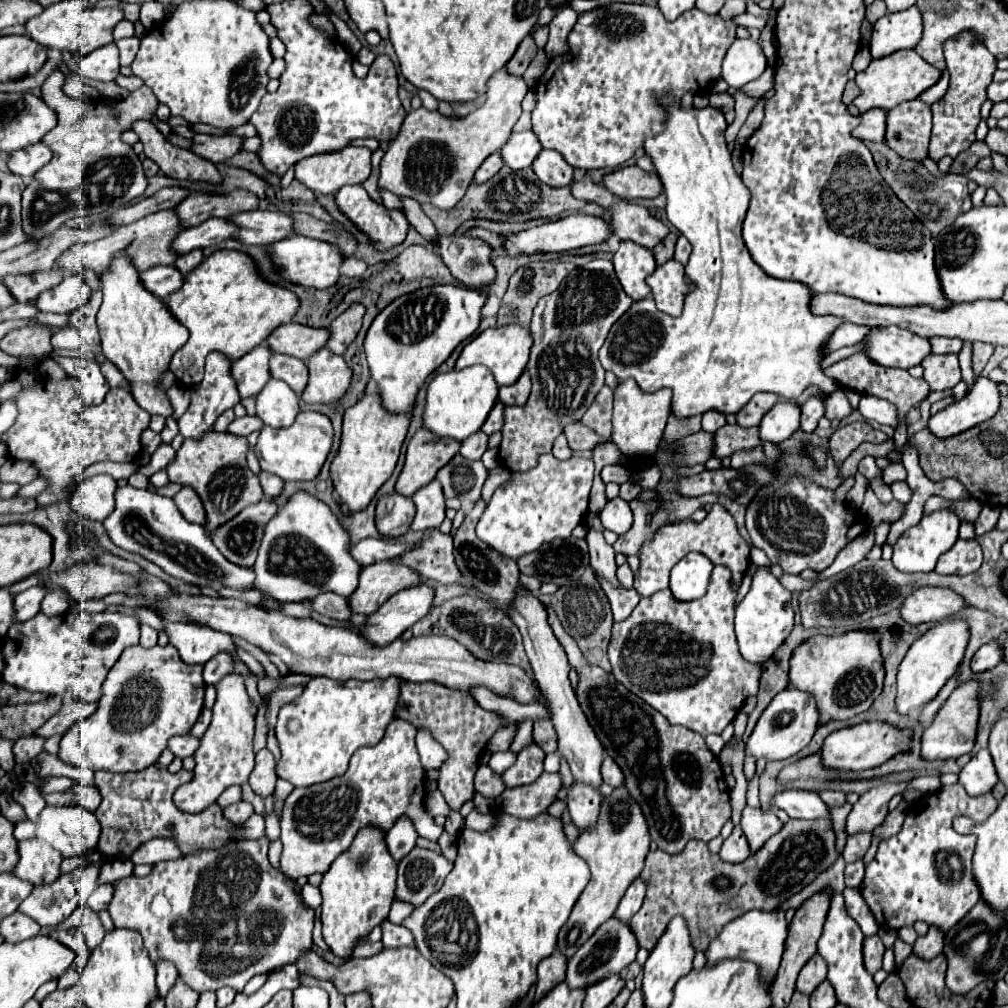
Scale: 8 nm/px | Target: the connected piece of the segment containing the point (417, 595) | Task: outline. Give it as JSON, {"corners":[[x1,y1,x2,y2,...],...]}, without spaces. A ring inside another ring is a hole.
{"corners":[[421,580,419,586,397,592,367,618,367,624,361,626,361,634,375,646,387,646,419,618,427,616,427,612,433,608,433,598,435,590,427,580]]}

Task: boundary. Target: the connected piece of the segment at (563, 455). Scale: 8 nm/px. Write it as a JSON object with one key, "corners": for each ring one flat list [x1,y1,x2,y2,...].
{"corners":[[561,434,561,436,555,440,555,444,553,444,553,456,559,458,559,460,567,460,567,458,573,456,571,448,567,446,567,438,565,438,565,434]]}

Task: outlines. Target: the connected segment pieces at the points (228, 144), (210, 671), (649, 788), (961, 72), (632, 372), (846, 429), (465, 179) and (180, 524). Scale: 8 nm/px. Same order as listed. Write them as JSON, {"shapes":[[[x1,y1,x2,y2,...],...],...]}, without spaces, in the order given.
{"shapes":[[[195,134,191,150,217,164,217,162,227,162,231,156,235,156,235,152,241,150,243,140,245,140,243,136,233,136,233,134,225,134,225,136]],[[219,652,217,656,213,656,203,670,203,680,205,684,217,684,221,678,225,678,227,674,237,673,244,679,253,678,259,681,260,677,249,671,248,667,239,659,234,660,227,652]],[[547,606,547,610,549,624,565,646,569,664,579,672,579,686,575,692,581,710,607,754,621,766,627,782,625,786,647,818,651,840,667,854,677,854,691,838,709,842,719,836,721,826,731,818,729,790,725,786,723,768,717,756,705,746,703,736,683,726,671,726,663,714,631,694,613,674,591,666,583,658,577,642,567,636,551,606]],[[963,30,959,38,947,40,943,44,943,54,947,60,947,70,949,70,951,80,949,80,947,94,931,106,933,134,931,134,931,144,929,144,929,158,933,160,939,160,943,156,957,158,963,150,967,150,975,142,975,128,981,120,979,108,987,100,985,90,993,80,993,72,997,70,995,56,969,30]],[[663,98,663,104,669,106,669,120,667,120,667,126,661,134,657,134,655,138,649,138,645,142,645,152,653,158,655,162,655,170,663,182,663,192,667,196,667,218,669,222,681,230,681,234,691,242,693,246,693,252,691,252,691,258,685,266,685,272,687,272,687,278,695,282,695,290,687,294,687,300,685,300,685,308,683,308,683,314,673,318,669,314,663,314,657,310,655,306,655,300,649,296,649,298,643,298,643,300,637,300,633,302,633,306,627,310,627,314,623,314,611,328,605,344,601,346,599,350,599,360,601,360,601,366,605,370,611,370,619,380,627,380,627,378,633,378,637,380,637,384,641,386,641,390,647,390,647,392,655,392,659,388,671,388,673,390,673,414,679,416,679,418,687,418,687,416,695,416,695,414,703,414,707,410,719,410,723,414,733,414,733,412,739,412,757,392,770,392,781,396,781,398,789,398,789,400,797,400,809,386,817,386,821,390,827,390,829,394,835,392,839,388,839,384,829,378,825,374,825,368,821,366,821,362,825,360,825,344,827,340,831,338,831,334,841,326,845,324,843,318,835,318,835,316,817,316,817,314,811,314,811,298,813,298,813,292,809,286,803,286,801,282,791,282,791,280,777,280,777,278,771,278,769,274,763,274,763,268,757,266,757,262,751,258,743,238,741,238,741,224,743,224,743,218,745,218,745,212,747,212,747,206,749,206,749,190,747,186,743,184,743,180,737,176,735,168,733,168,733,162,731,162,731,154,727,150,727,144,725,144,725,128,727,128,727,122,725,122,725,116,719,108,713,108,713,106,707,106,707,108,693,108,691,112,683,112,679,108,679,102,673,102,671,98]],[[851,422,841,426,829,438,829,454,835,464,843,464,843,460,861,444,861,442,885,442,887,434,871,428,867,422]],[[505,68,497,70,487,84,487,100,475,112,463,118,443,116,427,108,411,110,403,122,401,132,391,142,381,160,379,186,397,196,409,196,417,202,429,202,441,210,451,210,473,182,475,170,483,160,501,150,511,136,515,122,521,116,521,100,529,86,521,76,509,74]],[[127,484,123,488,117,488,115,502,117,506,105,520,105,528,117,546,141,554,143,558,163,568,167,574,199,588,213,588,215,592,219,592,221,588,253,588,255,570,227,562,227,558,223,558,223,554,215,548,207,528,187,522,177,510,173,498,165,498,157,492,139,490]]]}

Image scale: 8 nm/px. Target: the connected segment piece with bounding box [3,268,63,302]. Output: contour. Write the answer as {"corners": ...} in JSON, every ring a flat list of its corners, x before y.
{"corners":[[45,270,39,274,11,274,7,276,3,282,9,288,9,292,15,296,17,302,29,302,33,298,37,298,41,292,53,288,55,284,59,284,63,278,63,270]]}

